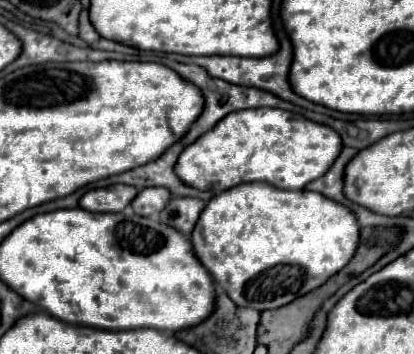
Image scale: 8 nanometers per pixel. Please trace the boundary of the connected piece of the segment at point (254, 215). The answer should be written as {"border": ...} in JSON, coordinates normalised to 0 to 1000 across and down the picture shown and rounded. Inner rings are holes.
{"border":[[[592,517],[519,551],[500,573],[466,647],[461,686],[481,737],[514,777],[519,799],[529,799],[563,845],[563,856],[640,879],[684,867],[717,839],[742,833],[829,760],[867,698],[867,636],[853,596],[780,556],[775,545],[751,545],[742,534],[684,540],[650,517]]]}

